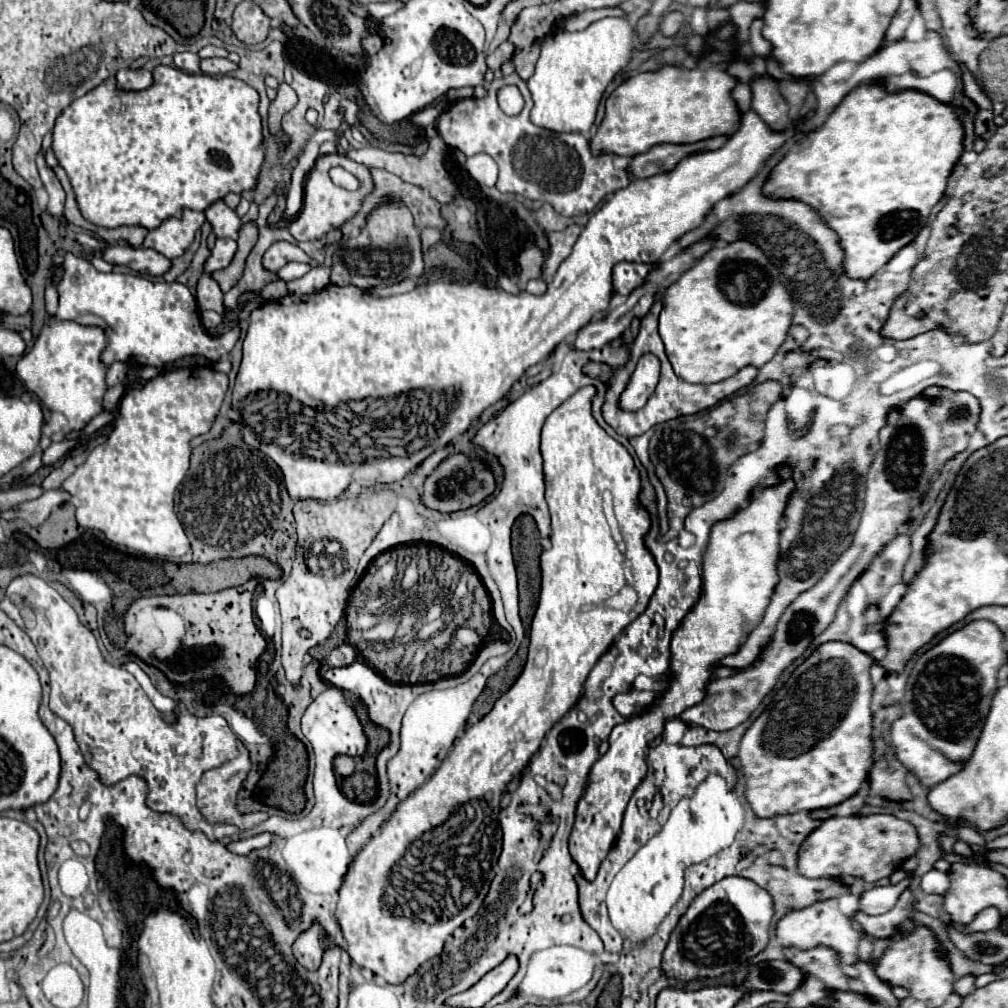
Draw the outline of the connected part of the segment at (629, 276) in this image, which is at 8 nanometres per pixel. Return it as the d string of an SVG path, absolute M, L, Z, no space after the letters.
M621 261L613 267L613 293L629 295L649 275L649 265Z

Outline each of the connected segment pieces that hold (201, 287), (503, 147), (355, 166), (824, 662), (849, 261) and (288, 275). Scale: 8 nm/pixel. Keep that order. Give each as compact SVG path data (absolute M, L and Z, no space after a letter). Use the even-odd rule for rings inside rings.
M203 273L203 277L199 279L199 285L197 285L197 303L199 303L201 311L215 309L215 311L223 313L223 305L219 305L217 299L223 299L223 293L213 293L213 277L211 277L211 273Z
M511 73L507 77L493 79L487 85L487 95L481 99L469 97L451 101L437 117L435 127L449 147L459 149L467 157L477 153L491 155L499 165L497 189L501 193L517 193L527 199L551 203L553 209L565 217L587 215L611 191L619 191L629 185L629 171L617 169L613 165L611 153L591 155L589 139L583 133L555 133L535 127L529 121L531 107L533 101L527 85L517 73ZM503 85L517 85L521 95L525 97L525 107L515 117L509 117L499 109L497 91ZM609 175L615 177L615 183L605 183Z
M329 153L329 155L319 155L313 169L309 171L307 179L305 179L305 185L303 185L303 207L301 211L289 221L289 231L291 235L297 239L297 241L313 241L313 239L321 239L325 237L331 229L337 229L341 227L347 219L351 219L359 207L361 207L361 199L373 189L371 185L371 175L369 175L369 169L361 163L355 163L351 161L347 155L341 155L341 153ZM331 167L343 167L347 169L349 173L353 173L361 185L357 191L347 191L343 187L337 187L331 183L329 179L329 169Z
M829 641L829 643L823 643L821 647L817 647L813 651L813 655L809 659L805 659L793 673L791 677L787 679L785 687L777 691L775 699L767 705L767 709L763 711L763 715L759 715L753 725L747 729L747 733L743 735L741 739L741 745L739 745L739 761L741 761L741 767L743 767L743 775L745 775L745 781L747 781L747 801L749 805L753 807L755 815L757 817L765 817L765 819L771 819L771 817L777 817L777 815L787 815L787 813L799 813L799 811L815 811L815 809L825 809L825 807L833 807L833 805L839 805L843 803L845 799L853 797L861 785L865 783L867 775L869 775L869 769L873 765L873 739L871 739L871 733L873 733L873 717L871 713L867 713L869 709L869 703L871 703L871 677L869 677L869 667L873 665L873 659L865 653L861 653L859 649L855 649L853 645L849 643L837 643L837 641ZM867 687L867 695L859 695L861 689Z
M875 83L857 87L819 129L799 139L773 167L763 185L763 195L769 199L797 199L813 207L839 237L845 253L845 275L865 281L917 237L921 227L927 225L931 209L945 195L947 179L963 153L961 115L961 107L943 105L921 91L893 95Z
M291 261L291 263L287 263L279 273L281 273L281 279L283 279L283 281L291 281L291 279L297 279L297 277L305 275L309 269L311 269L309 263L297 263L297 261Z

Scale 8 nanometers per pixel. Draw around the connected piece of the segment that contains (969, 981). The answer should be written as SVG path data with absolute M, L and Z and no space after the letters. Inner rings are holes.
M963 975L961 979L957 979L955 981L955 993L959 993L959 995L967 995L969 991L973 991L973 987L975 987L975 975Z

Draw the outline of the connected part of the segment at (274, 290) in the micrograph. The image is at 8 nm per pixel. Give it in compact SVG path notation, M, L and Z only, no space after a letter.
M273 281L273 283L269 283L263 291L261 291L263 295L265 295L265 299L281 299L283 295L287 295L289 291L287 291L287 285L283 283L283 281Z

